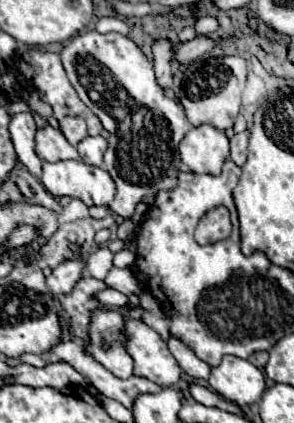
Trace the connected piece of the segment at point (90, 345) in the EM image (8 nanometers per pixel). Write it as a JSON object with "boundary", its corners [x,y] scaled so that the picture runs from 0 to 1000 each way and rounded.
{"boundary":[[[439,700],[432,728],[330,728],[310,738],[303,809],[282,813],[344,865],[357,865],[398,894],[439,894],[452,884],[452,851],[432,832],[432,780],[425,757],[439,728],[459,728],[473,704]]]}

